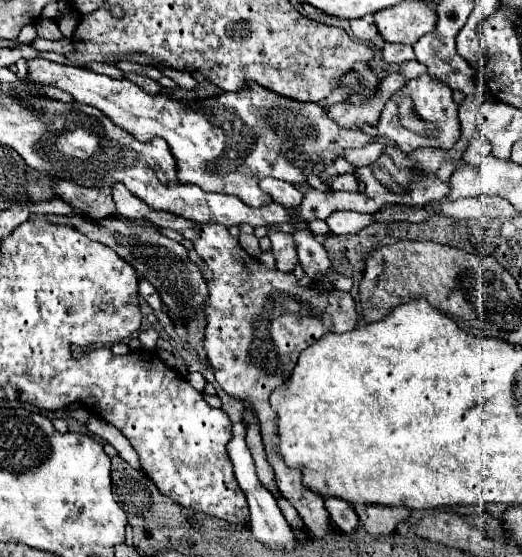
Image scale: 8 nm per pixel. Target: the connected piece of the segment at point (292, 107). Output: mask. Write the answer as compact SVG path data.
M34 57L28 59L28 75L32 81L44 83L44 85L52 85L58 87L62 91L68 91L74 101L78 103L86 103L92 105L96 109L100 109L102 113L106 113L106 117L110 117L116 125L120 125L122 129L126 129L128 133L132 133L138 141L150 141L152 137L162 137L166 139L166 143L170 145L170 151L178 163L178 179L180 183L194 183L198 187L202 187L204 191L212 191L212 193L224 193L224 195L236 195L238 199L242 199L246 205L250 207L266 207L272 203L270 195L266 195L264 191L260 191L258 181L266 175L276 177L276 179L284 179L292 185L296 183L304 183L308 171L302 171L298 167L292 167L292 159L314 159L320 161L314 167L316 175L322 175L324 165L332 163L336 157L342 155L344 149L350 147L362 147L370 141L376 141L374 137L362 133L362 131L350 131L350 129L340 129L332 119L326 117L326 113L322 111L322 105L318 103L298 103L286 97L278 97L272 91L260 89L258 85L250 85L248 91L236 91L236 93L222 93L220 97L212 97L212 99L204 99L204 101L194 101L194 103L178 103L168 99L166 95L148 95L142 87L138 87L136 83L128 81L128 79L110 79L106 75L98 75L94 71L82 69L82 67L72 67L72 65L58 65L52 61L46 61L42 57Z

